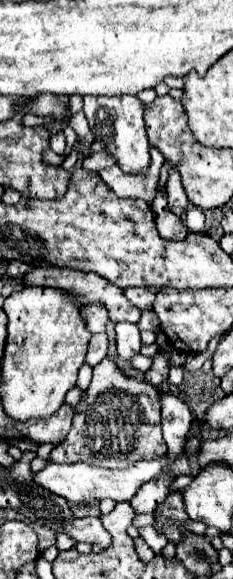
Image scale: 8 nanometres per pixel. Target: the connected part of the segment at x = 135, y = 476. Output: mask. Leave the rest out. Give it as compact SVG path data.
M166 458L150 460L150 462L138 462L136 466L130 466L128 470L106 470L106 468L96 468L88 464L54 464L46 462L46 466L34 474L34 482L42 486L44 490L66 498L70 504L94 504L104 498L110 498L114 502L130 500L134 492L154 476L158 476L166 466Z

